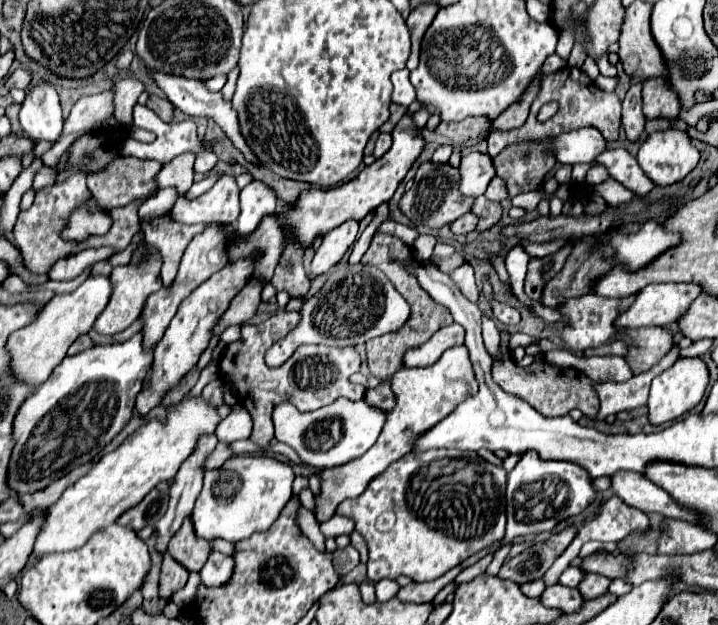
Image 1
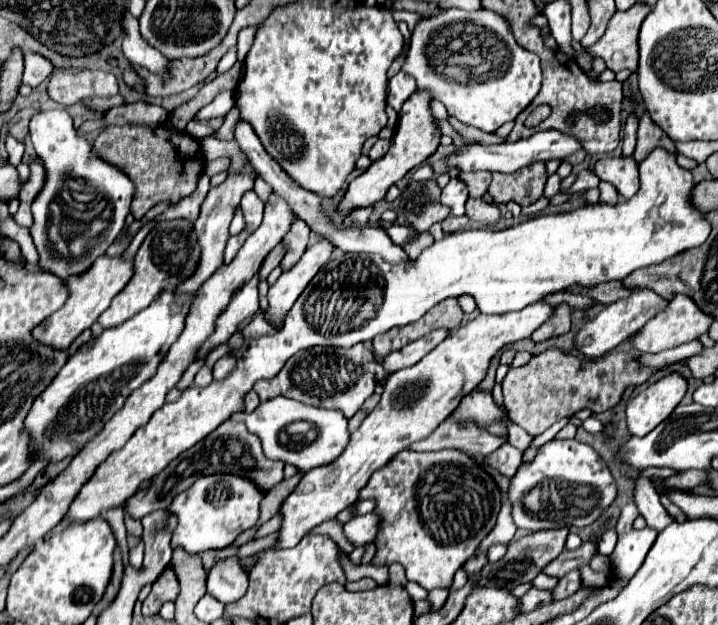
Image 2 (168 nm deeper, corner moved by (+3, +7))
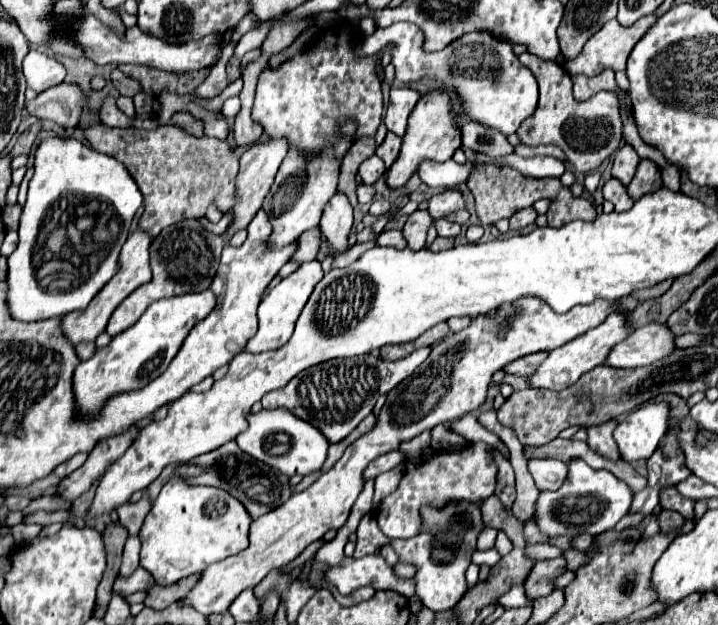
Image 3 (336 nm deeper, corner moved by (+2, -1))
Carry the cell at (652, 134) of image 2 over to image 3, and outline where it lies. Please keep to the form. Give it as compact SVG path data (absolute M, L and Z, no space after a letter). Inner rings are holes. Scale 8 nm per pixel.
M642 159L638 169L636 169L632 183L628 185L628 193L630 193L632 199L636 199L644 193L650 193L652 189L656 189L660 185L662 185L662 175L660 175L658 165L650 159Z

